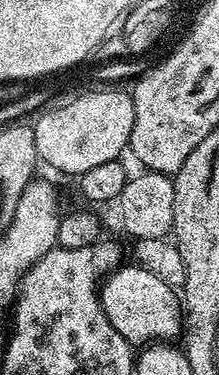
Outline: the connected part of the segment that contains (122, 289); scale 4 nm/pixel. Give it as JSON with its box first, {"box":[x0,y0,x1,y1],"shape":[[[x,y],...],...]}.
{"box":[100,266,184,346],"shape":[[[137,266],[126,267],[115,268],[100,285],[102,309],[108,322],[112,322],[114,329],[132,346],[149,346],[155,342],[173,341],[175,339],[173,336],[181,337],[184,332],[184,304],[179,293],[164,282],[160,282],[160,278],[156,278],[156,274],[148,270]]]}

